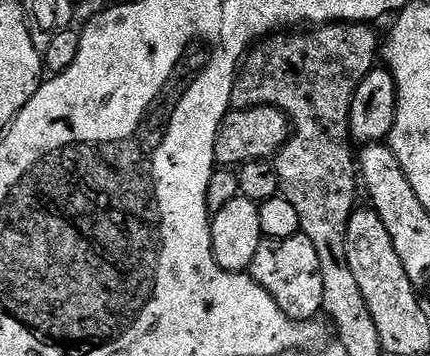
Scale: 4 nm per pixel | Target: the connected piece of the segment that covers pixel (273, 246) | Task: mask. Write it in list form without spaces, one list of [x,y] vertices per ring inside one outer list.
[[[301,233],[288,236],[288,240],[264,240],[256,248],[248,273],[293,322],[308,322],[323,313],[324,279],[320,276],[320,259],[316,257],[316,248],[312,248],[312,240]]]

